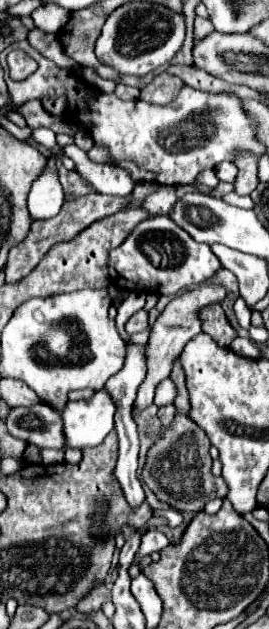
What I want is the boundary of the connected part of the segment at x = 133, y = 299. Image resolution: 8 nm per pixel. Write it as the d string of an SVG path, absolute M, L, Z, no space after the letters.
M131 291L125 299L123 299L123 303L121 303L121 307L117 309L117 317L115 317L115 321L117 321L117 329L121 331L121 337L125 339L125 341L129 341L129 335L123 331L123 323L133 315L133 313L137 313L139 309L143 309L143 305L145 305L145 291Z

